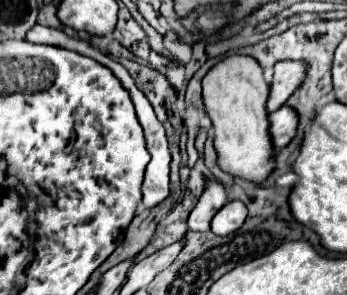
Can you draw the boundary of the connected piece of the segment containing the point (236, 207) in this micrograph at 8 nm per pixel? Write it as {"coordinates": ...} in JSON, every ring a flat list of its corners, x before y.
{"coordinates":[[228,201,212,219,210,229,216,235,230,235,232,231,240,229,248,211,242,201]]}

